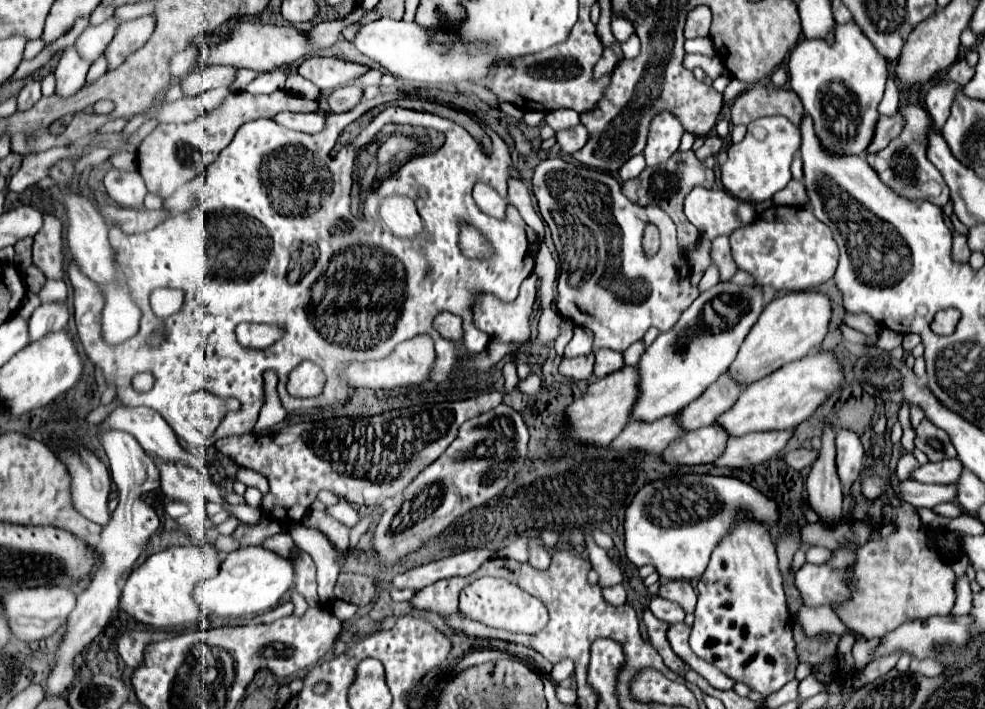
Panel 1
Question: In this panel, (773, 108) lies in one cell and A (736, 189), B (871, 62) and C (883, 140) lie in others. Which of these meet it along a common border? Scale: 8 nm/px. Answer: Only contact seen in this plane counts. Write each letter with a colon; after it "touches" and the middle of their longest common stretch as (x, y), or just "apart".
A: touches (774, 115)
B: touches (799, 97)
C: apart

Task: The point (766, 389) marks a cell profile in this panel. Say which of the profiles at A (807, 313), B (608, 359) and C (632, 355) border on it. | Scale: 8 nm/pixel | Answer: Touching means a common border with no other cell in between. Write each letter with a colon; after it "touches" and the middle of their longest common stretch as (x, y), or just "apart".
A: touches (780, 367)
B: apart
C: apart

